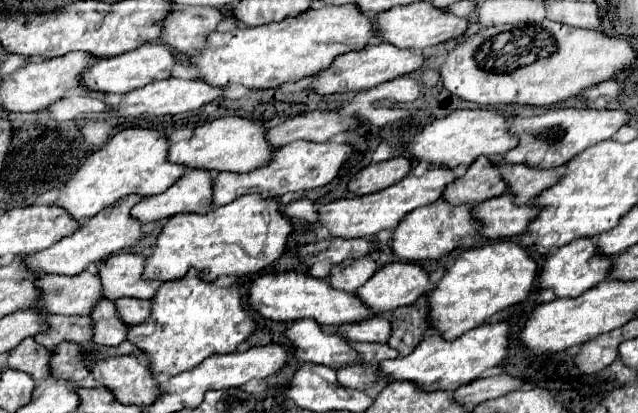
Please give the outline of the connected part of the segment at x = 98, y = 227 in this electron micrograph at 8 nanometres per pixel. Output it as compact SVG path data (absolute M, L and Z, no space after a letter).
M122 198L120 202L100 210L100 214L96 214L88 222L82 222L82 226L74 234L62 238L52 248L48 248L44 252L30 254L30 256L24 256L24 266L30 272L36 272L36 274L66 274L66 276L74 276L74 274L80 274L88 264L102 262L110 254L116 254L122 248L132 246L134 242L138 242L142 238L142 232L140 232L142 224L136 222L130 216L130 208L138 200L140 198Z

